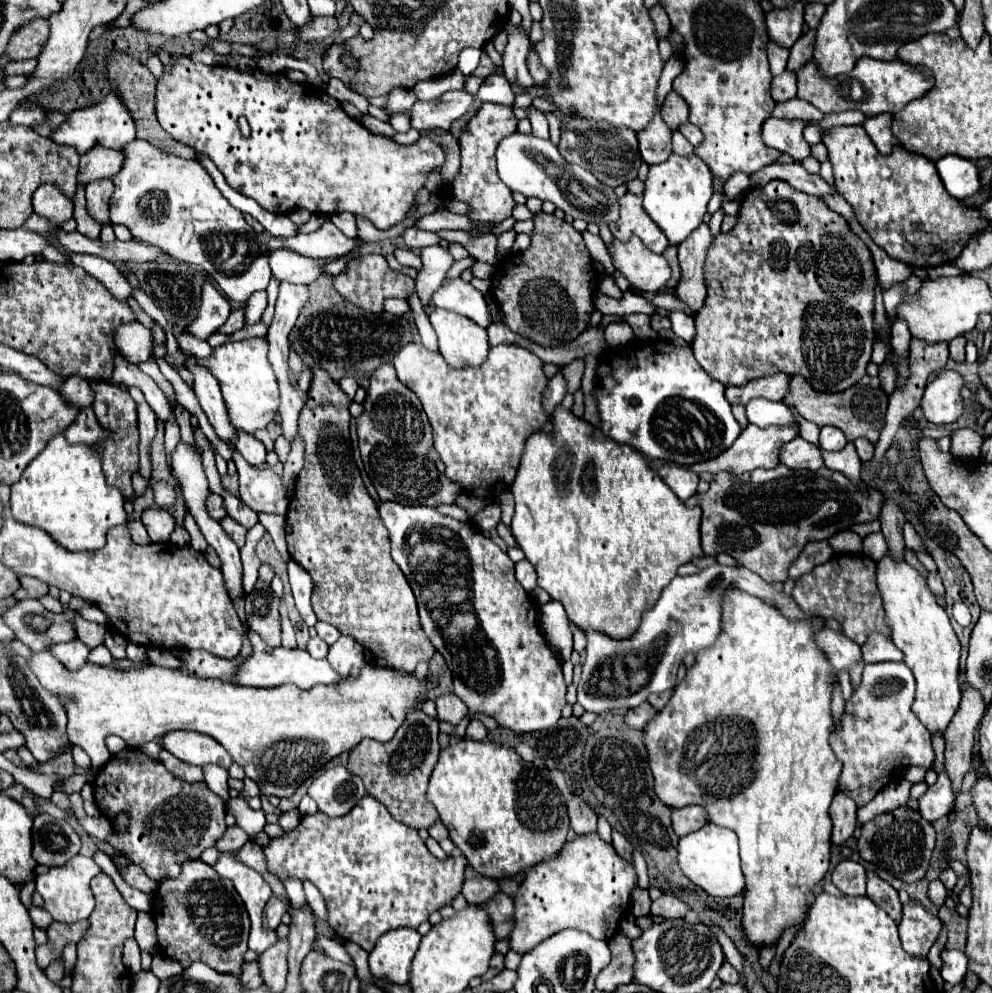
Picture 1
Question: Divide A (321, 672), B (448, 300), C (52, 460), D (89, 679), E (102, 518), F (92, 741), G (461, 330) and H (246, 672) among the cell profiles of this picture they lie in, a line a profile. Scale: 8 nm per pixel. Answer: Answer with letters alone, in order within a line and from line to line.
A H
B
C E
D F
G

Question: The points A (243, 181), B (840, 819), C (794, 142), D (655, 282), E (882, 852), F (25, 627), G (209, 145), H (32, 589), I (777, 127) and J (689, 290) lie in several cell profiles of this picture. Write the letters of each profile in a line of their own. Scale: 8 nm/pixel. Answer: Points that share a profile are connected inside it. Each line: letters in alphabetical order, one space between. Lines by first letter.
A G
B
C I
D
E
F
H
J

